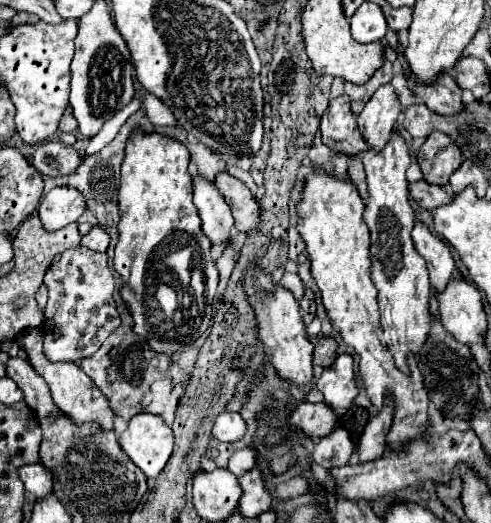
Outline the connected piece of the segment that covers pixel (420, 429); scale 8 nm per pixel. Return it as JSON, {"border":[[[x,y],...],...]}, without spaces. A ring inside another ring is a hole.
{"border":[[[329,172],[309,174],[305,178],[301,200],[297,202],[297,216],[299,216],[297,232],[301,234],[307,246],[307,254],[311,260],[311,274],[323,294],[323,306],[329,314],[331,324],[341,332],[343,340],[351,344],[361,358],[359,368],[361,368],[361,376],[365,380],[365,388],[367,388],[371,402],[375,404],[375,408],[383,406],[369,420],[369,424],[365,426],[361,434],[359,462],[381,458],[387,448],[387,442],[391,446],[401,446],[409,442],[411,438],[421,436],[429,430],[429,416],[427,416],[429,398],[427,398],[427,390],[423,386],[423,376],[417,368],[415,356],[409,358],[411,374],[403,374],[393,364],[391,352],[387,350],[383,342],[383,334],[379,328],[377,290],[369,274],[369,244],[371,242],[369,242],[367,224],[363,220],[363,210],[365,210],[365,204],[359,192],[355,190],[353,182],[335,178]],[[387,392],[393,392],[397,410],[395,410],[395,402],[391,394]]]}

